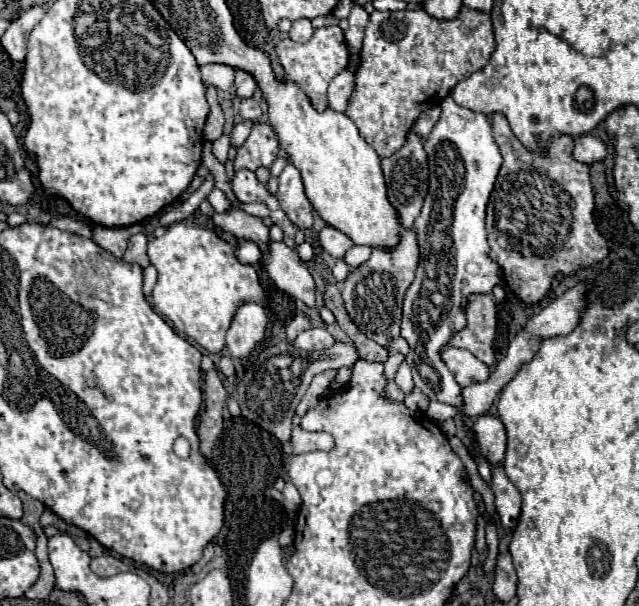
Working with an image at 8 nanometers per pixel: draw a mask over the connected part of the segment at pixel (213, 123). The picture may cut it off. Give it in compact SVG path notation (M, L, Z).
M206 87L206 99L210 103L210 115L208 115L208 121L206 121L206 127L204 127L204 137L208 141L216 141L222 135L222 129L224 129L224 115L222 115L222 109L218 105L214 87Z

